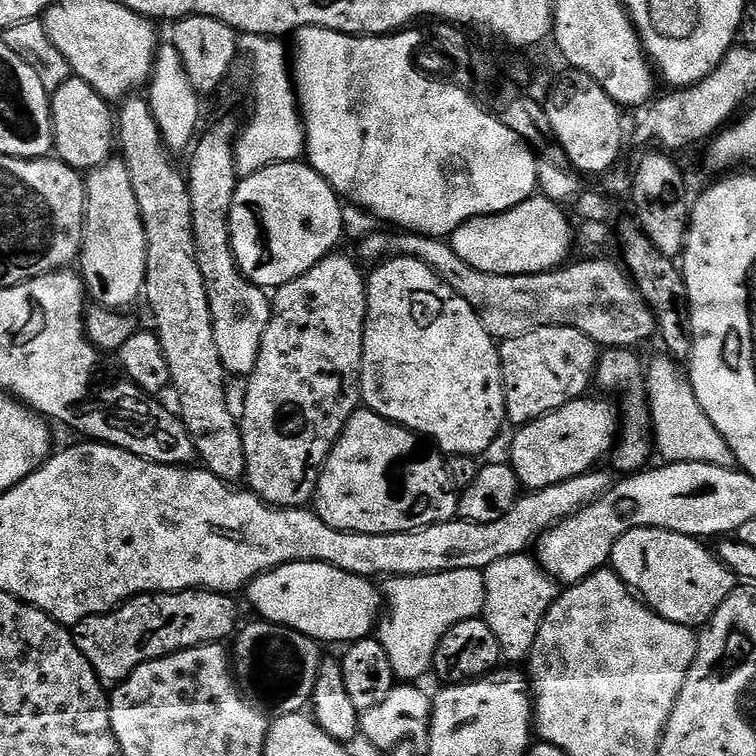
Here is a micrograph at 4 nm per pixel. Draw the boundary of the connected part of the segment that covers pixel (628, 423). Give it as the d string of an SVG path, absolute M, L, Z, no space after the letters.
M609 348L600 357L600 362L596 366L594 377L595 387L601 388L604 392L621 392L624 395L624 412L622 408L622 423L618 428L618 439L610 453L610 461L620 474L635 474L649 463L651 456L654 456L654 429L652 427L652 410L648 407L648 397L646 395L646 368L636 357L635 351L626 348Z

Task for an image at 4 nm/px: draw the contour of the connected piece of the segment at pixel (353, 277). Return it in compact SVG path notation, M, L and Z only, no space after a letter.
M336 255L325 256L306 274L275 289L271 297L272 317L262 334L252 375L246 380L244 416L242 412L238 420L246 454L246 484L273 508L302 508L315 497L324 459L361 403L360 363L364 353L368 286L355 259Z

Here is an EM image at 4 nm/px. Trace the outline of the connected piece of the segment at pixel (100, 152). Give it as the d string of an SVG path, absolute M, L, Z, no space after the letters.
M70 78L51 93L54 152L77 170L95 170L109 163L114 152L114 112L109 101L90 87L85 80Z

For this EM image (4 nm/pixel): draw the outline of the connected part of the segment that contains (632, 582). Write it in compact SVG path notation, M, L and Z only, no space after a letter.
M632 528L618 538L610 568L662 618L675 624L703 626L738 586L737 578L721 562L719 555L704 544L707 543L703 539L665 528Z

